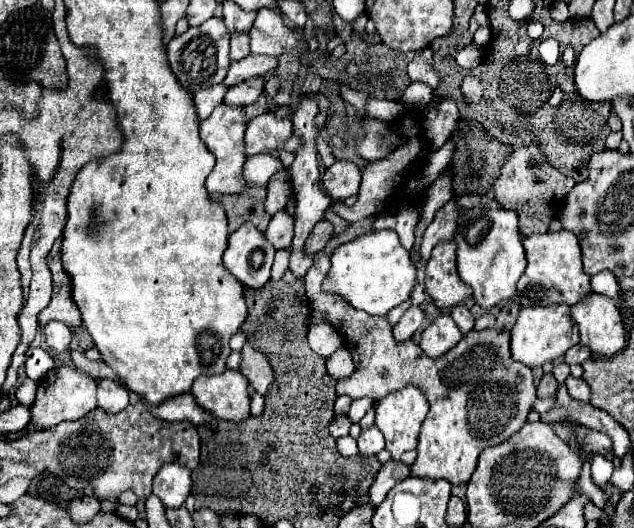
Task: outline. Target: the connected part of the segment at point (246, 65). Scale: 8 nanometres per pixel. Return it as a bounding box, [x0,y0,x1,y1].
[224,56,278,86]

